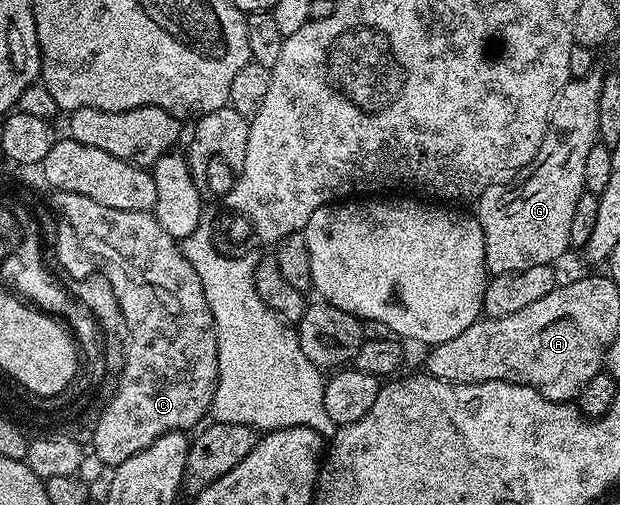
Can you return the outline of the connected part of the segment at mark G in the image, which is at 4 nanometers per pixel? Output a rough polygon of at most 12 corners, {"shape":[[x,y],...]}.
{"shape":[[602,73],[570,79],[539,154],[475,201],[490,277],[570,251]]}

